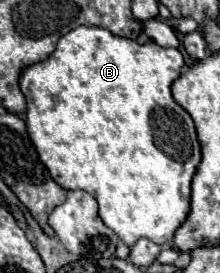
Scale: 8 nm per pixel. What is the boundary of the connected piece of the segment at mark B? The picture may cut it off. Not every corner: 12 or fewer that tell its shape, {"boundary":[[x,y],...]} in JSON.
{"boundary":[[76,27],[26,131],[126,245],[172,245],[202,161],[178,49]]}

